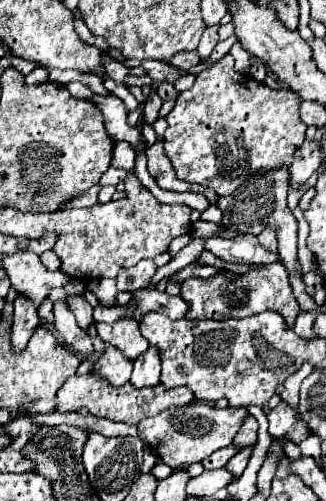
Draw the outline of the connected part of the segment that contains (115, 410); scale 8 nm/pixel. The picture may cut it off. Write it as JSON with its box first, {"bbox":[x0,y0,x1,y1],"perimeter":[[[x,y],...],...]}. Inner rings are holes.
{"bbox":[56,374,192,424],"perimeter":[[[92,374],[72,376],[56,392],[56,408],[60,412],[66,412],[66,410],[78,412],[80,408],[86,408],[92,416],[108,418],[112,422],[126,422],[126,424],[138,424],[140,420],[144,420],[148,416],[156,416],[172,406],[174,408],[186,406],[188,402],[192,402],[192,392],[188,392],[188,388],[164,388],[162,384],[158,384],[156,388],[136,390],[136,388],[132,388],[130,382],[126,382],[120,388],[112,388],[104,378],[92,376]]]}

